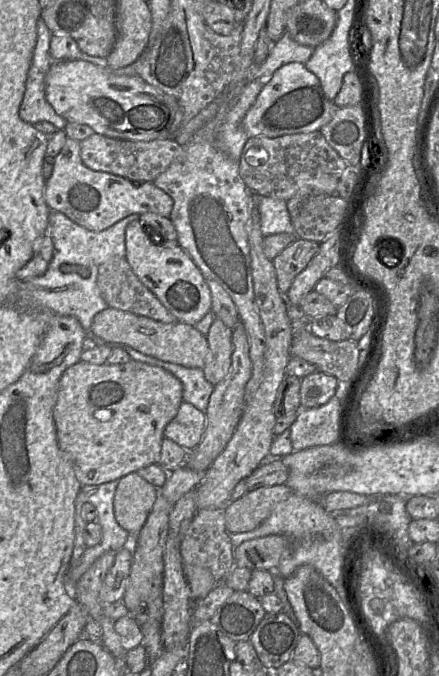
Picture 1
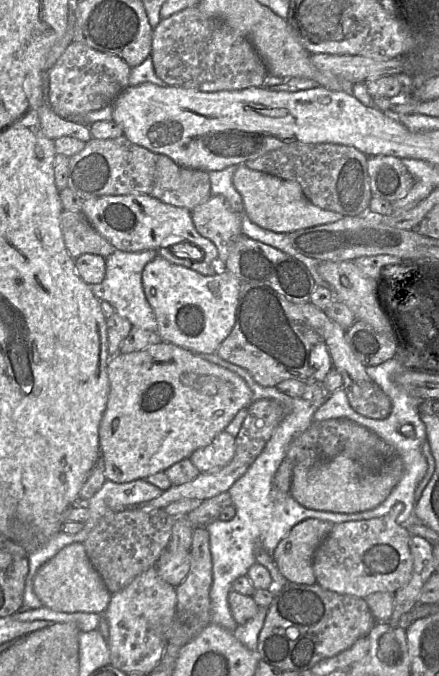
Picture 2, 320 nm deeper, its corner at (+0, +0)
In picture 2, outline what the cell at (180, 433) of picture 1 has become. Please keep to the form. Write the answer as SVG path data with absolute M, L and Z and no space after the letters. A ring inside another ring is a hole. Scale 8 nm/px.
M224 430L208 446L194 451L190 459L200 473L206 473L226 466L234 454L235 437Z

